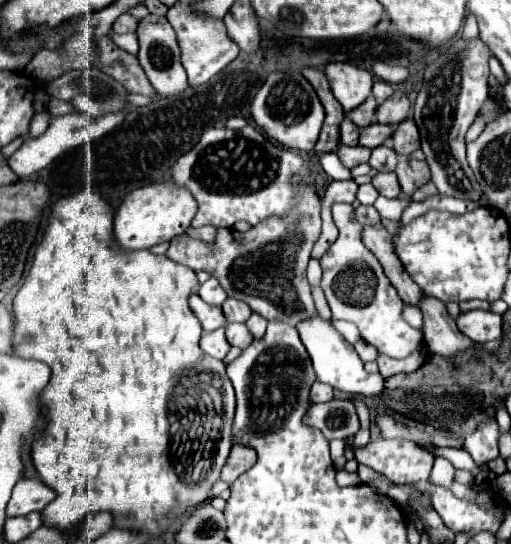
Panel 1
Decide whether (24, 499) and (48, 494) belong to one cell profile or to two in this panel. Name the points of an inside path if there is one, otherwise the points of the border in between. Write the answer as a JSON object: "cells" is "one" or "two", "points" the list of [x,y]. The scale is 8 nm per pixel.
{"cells":"one","points":[[27,498]]}

